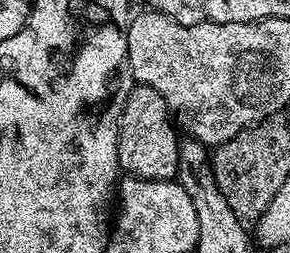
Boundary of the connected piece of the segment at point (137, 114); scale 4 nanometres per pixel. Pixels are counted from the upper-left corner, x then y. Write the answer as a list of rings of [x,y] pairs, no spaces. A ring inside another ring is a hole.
[[[133,86],[126,97],[126,105],[120,118],[118,161],[121,172],[141,179],[177,178],[181,140],[176,139],[176,131],[172,128],[168,115],[170,116],[168,102],[166,97],[162,97],[162,93],[158,93],[158,89]]]

